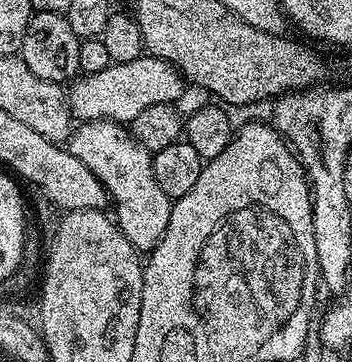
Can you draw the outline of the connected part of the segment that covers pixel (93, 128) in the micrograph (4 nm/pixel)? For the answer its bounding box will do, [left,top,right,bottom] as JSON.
[67,119,173,253]

